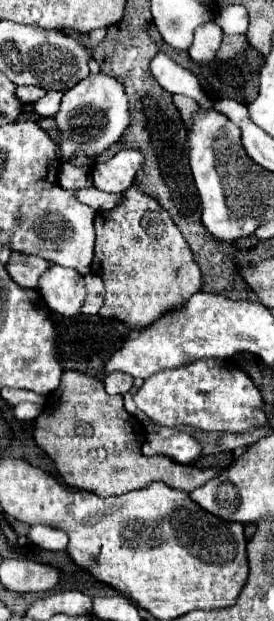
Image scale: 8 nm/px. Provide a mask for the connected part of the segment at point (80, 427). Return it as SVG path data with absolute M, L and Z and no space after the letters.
M66 371L60 387L48 395L44 411L34 423L32 435L36 445L54 459L66 485L92 491L100 497L122 495L148 487L154 481L162 481L172 489L190 493L222 471L220 467L198 469L194 465L172 463L164 457L148 459L140 455L146 431L132 415L126 413L122 395L108 395L102 381L76 371Z

